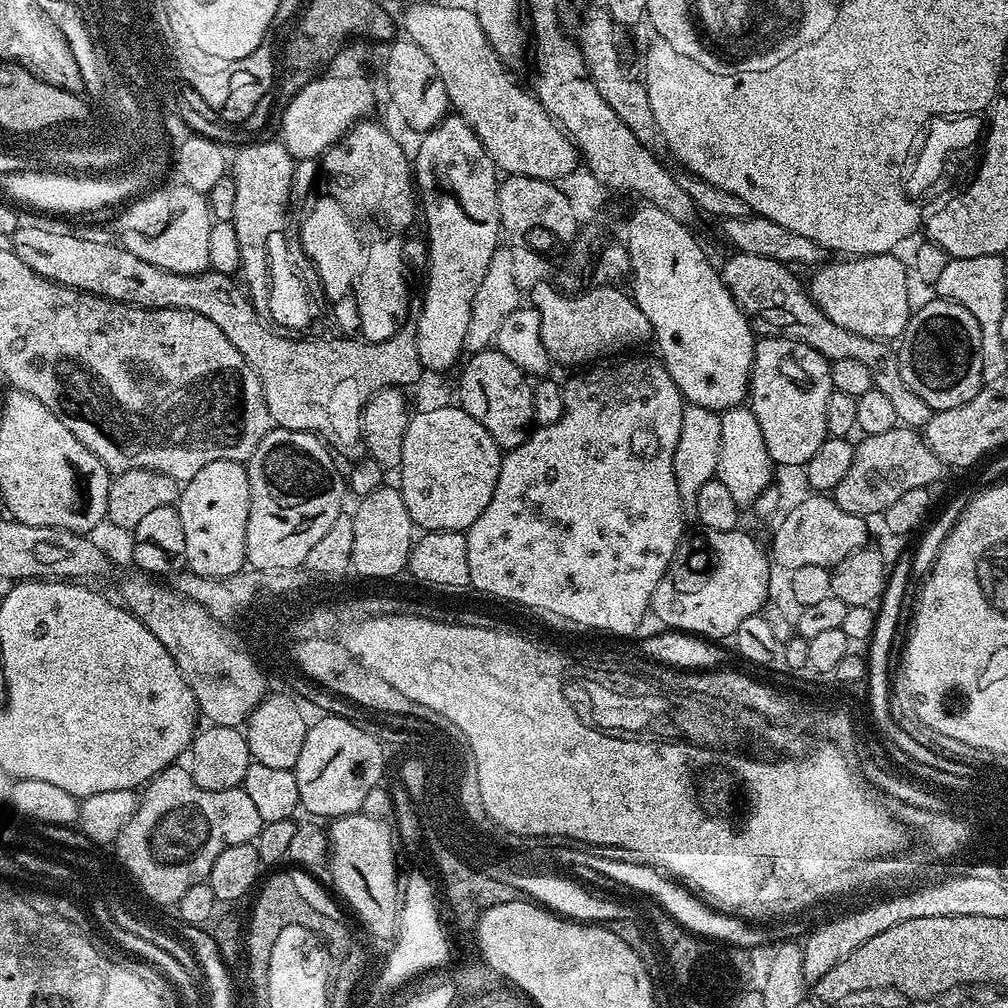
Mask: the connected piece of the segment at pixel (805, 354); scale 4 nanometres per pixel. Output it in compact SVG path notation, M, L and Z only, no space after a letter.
M781 336L757 339L752 363L752 380L748 383L748 396L750 409L758 420L762 438L765 439L765 448L773 465L786 463L795 466L805 465L810 458L814 458L814 450L818 450L818 446L822 446L822 442L829 437L826 430L826 402L832 389L830 361L822 354L818 354L818 350Z

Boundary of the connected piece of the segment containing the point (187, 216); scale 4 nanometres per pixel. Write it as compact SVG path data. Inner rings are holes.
M181 182L171 183L157 186L133 199L114 223L115 235L122 241L123 248L134 254L134 258L174 274L196 276L209 271L210 230L214 217L208 209L205 193L192 190Z

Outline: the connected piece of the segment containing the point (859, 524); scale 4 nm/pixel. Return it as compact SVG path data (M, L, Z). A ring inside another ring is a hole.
M828 494L809 495L804 502L795 506L794 510L790 510L785 516L779 517L778 523L780 525L777 526L776 533L772 536L770 556L775 567L785 570L791 570L798 566L822 566L831 570L835 568L838 562L842 562L842 558L846 558L848 554L854 554L854 550L863 548L869 543L869 521L863 516L846 514L846 510L842 510L842 506L838 506L835 499Z

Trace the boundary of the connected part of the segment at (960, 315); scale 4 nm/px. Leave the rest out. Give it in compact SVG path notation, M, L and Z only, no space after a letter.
M931 298L920 309L913 311L908 317L904 332L898 338L898 347L895 349L898 370L902 374L902 382L937 412L950 410L970 402L974 394L984 387L982 378L982 330L978 330L978 322L966 306L962 306L953 300L943 298Z

